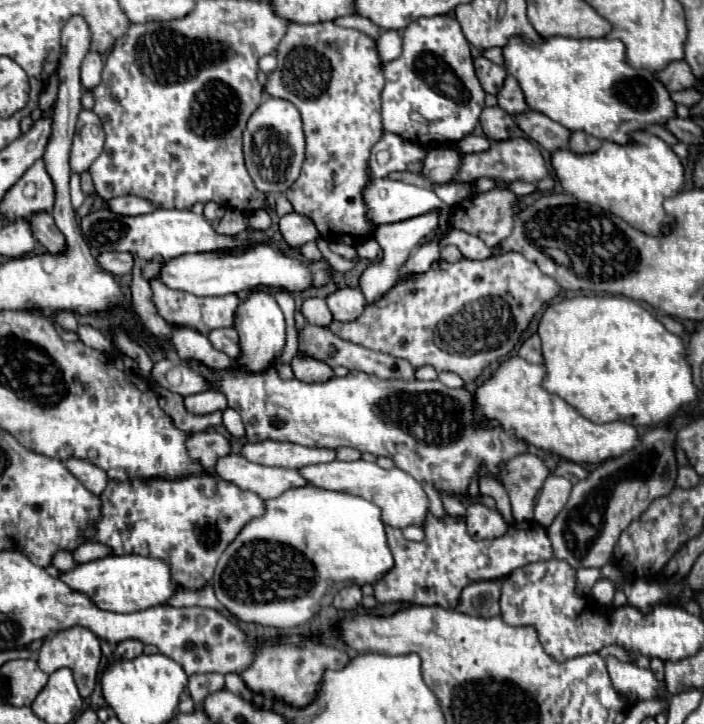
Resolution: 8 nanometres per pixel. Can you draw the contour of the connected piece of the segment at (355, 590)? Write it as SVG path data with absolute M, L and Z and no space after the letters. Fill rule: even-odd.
M347 586L343 588L343 610L355 610L361 604L361 588L359 586Z

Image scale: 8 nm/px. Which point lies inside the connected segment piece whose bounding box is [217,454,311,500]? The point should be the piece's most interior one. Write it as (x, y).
(268, 482)

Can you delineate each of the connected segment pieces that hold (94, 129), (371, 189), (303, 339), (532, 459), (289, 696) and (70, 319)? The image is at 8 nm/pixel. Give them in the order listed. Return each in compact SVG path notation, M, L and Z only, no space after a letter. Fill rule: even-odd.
M81 110L71 148L71 170L75 174L87 172L93 160L101 154L103 144L105 144L105 132L99 116L95 116L95 112L91 110Z
M381 178L381 180L373 180L367 188L365 188L365 204L367 204L367 216L375 226L381 224L391 224L391 222L401 222L413 216L421 216L425 212L431 210L439 210L441 214L441 226L447 228L449 222L449 206L445 202L441 202L437 198L437 194L425 186L413 186L413 184L405 184L399 180L389 180L389 178Z
M307 324L301 334L299 334L299 350L305 354L305 356L313 356L313 358L319 358L323 362L327 362L329 366L345 366L349 370L361 370L365 374L375 374L379 378L395 378L395 380L415 380L415 368L411 364L407 364L407 360L399 360L395 356L389 356L389 354L383 354L383 352L375 352L375 350L367 350L363 346L357 346L357 344L351 344L347 340L341 340L339 336L335 336L333 332L329 332L327 328L323 326L311 326Z
M521 454L501 466L499 480L509 492L515 522L533 520L533 502L547 476L549 468L535 454Z
M291 634L291 636L281 636L279 646L259 644L253 664L241 674L241 678L251 692L259 692L267 698L283 700L291 706L303 708L311 704L311 700L315 700L319 692L319 684L323 682L323 672L327 668L345 668L347 660L349 660L347 652L339 648L317 644L317 642L305 640L303 636Z
M59 312L59 316L55 316L57 326L67 328L67 330L77 330L77 318L73 312Z

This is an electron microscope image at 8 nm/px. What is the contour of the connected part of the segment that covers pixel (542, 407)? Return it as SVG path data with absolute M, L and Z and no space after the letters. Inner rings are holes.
M513 356L505 360L485 384L479 386L475 394L477 410L489 420L499 420L505 430L513 428L517 438L523 438L537 448L579 464L601 464L607 458L623 456L623 452L629 452L631 448L635 448L635 444L639 444L641 436L635 426L625 422L593 424L563 398L547 392L541 386L543 378L543 366Z

